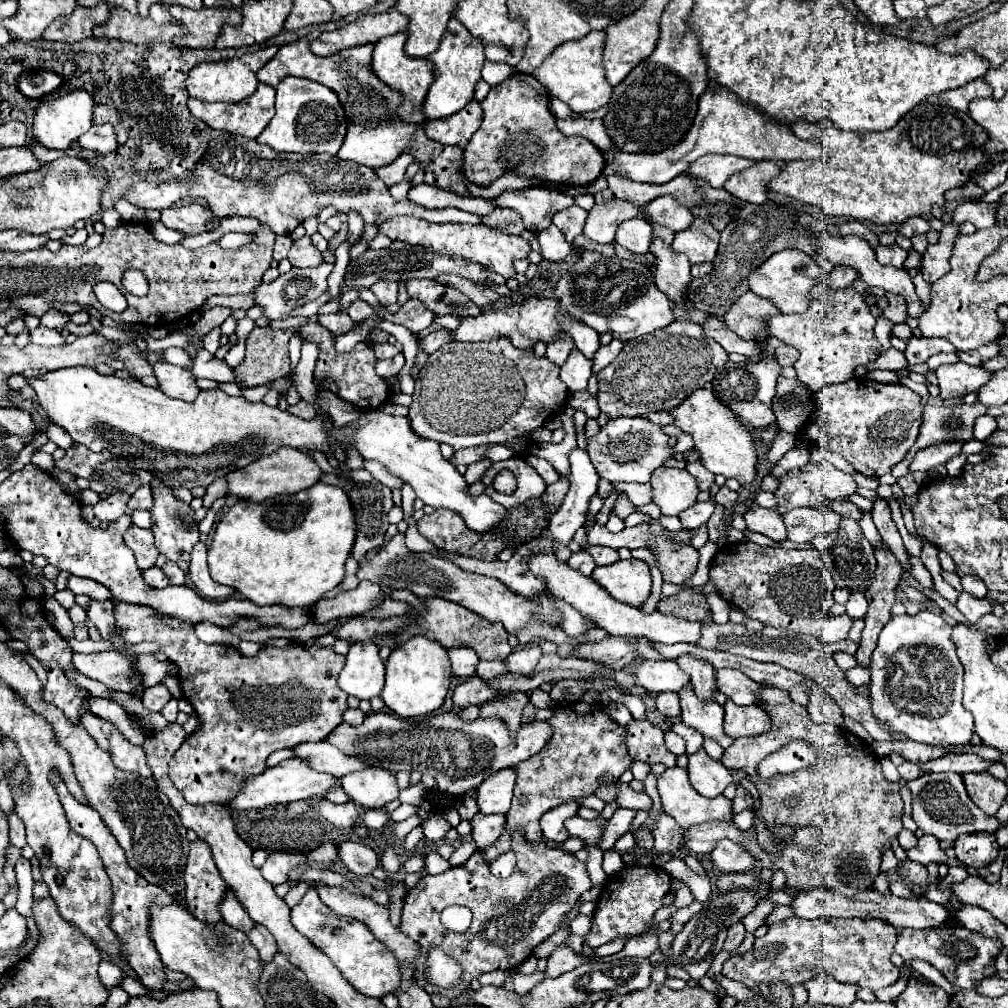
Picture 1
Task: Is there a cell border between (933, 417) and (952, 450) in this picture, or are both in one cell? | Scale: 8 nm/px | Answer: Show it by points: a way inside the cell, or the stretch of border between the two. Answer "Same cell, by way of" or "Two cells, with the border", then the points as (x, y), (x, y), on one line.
Two cells, with the border (911, 472), (911, 463), (913, 462), (914, 456), (919, 451), (925, 450), (930, 446), (942, 445), (947, 443), (960, 443), (962, 445)

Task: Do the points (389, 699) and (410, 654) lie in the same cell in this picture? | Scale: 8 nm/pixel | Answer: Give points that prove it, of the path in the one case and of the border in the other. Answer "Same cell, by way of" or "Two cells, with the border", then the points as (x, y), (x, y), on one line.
Same cell, by way of (400, 673)

